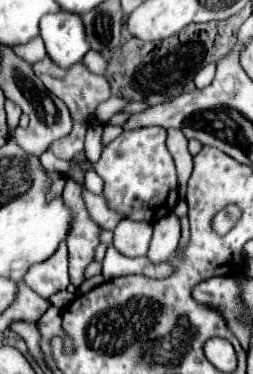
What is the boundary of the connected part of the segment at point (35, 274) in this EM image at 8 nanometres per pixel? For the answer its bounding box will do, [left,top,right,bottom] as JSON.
[22,243,70,299]

